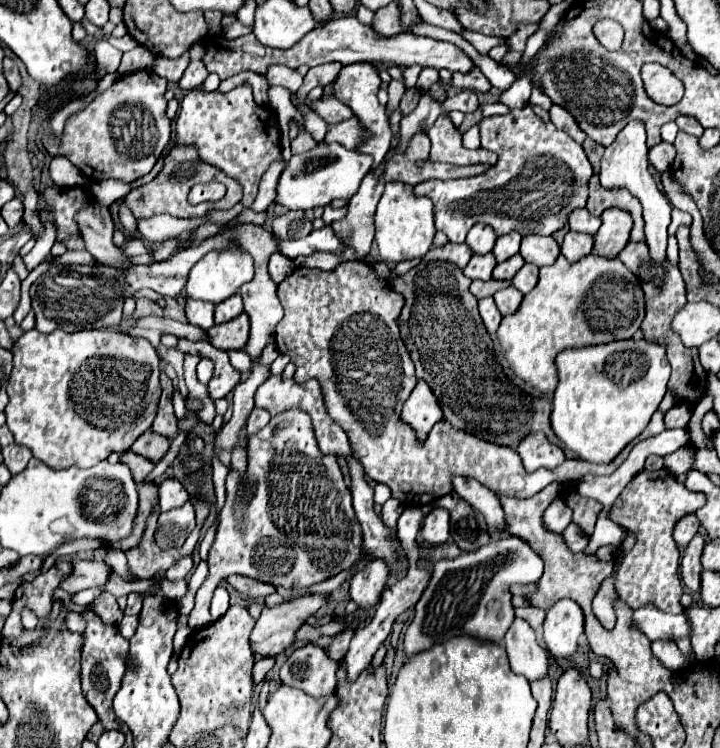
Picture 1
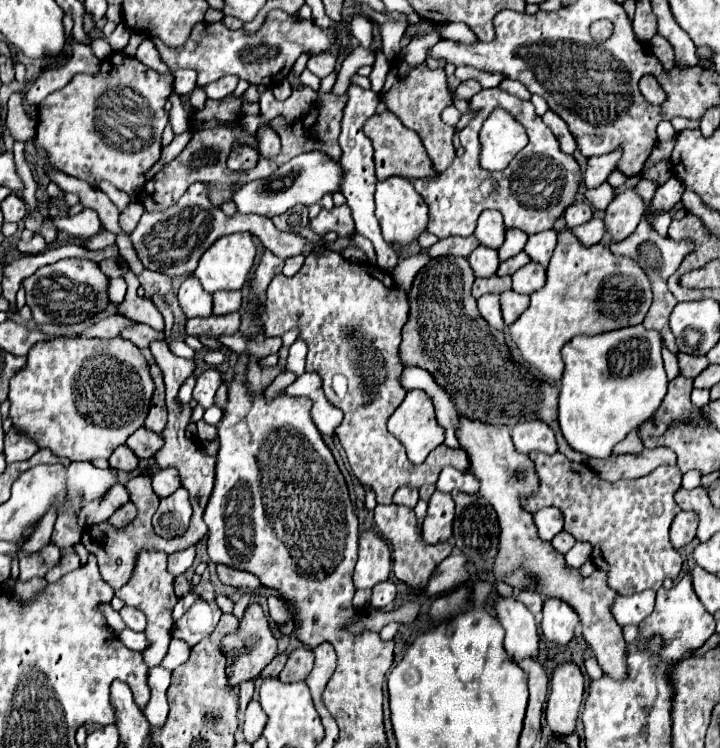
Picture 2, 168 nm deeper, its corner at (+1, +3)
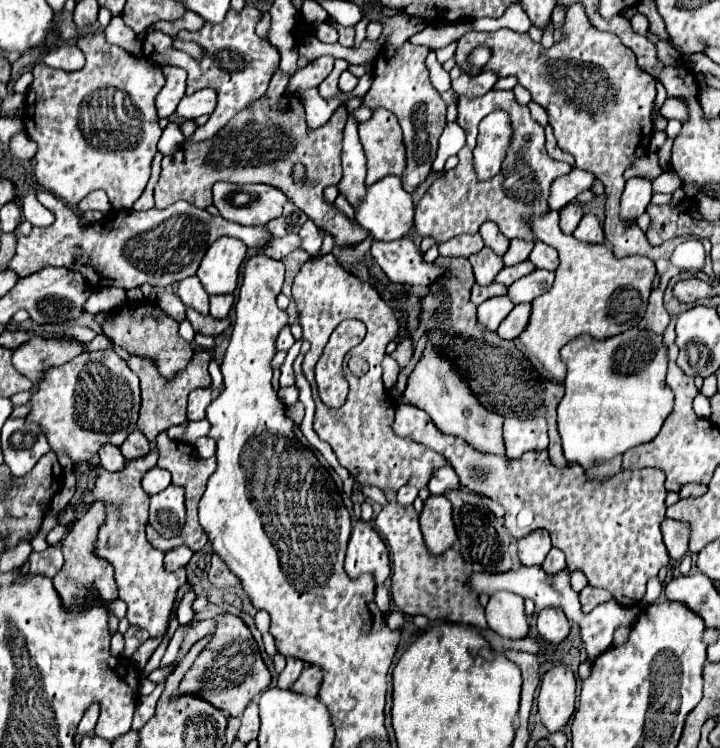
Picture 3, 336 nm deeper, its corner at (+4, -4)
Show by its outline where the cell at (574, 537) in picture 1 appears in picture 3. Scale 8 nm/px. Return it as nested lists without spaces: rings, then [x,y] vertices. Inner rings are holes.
[[[551,549],[549,555],[547,555],[547,559],[543,561],[541,569],[543,569],[547,575],[557,575],[557,573],[561,573],[561,571],[565,569],[565,555],[563,555],[563,551]]]

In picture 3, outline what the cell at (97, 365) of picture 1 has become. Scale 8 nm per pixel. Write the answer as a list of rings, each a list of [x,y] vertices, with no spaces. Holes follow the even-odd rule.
[[[113,351],[81,353],[61,367],[45,371],[45,377],[31,397],[31,413],[27,419],[41,425],[49,435],[53,451],[65,451],[73,463],[87,463],[95,459],[97,451],[105,443],[121,445],[135,429],[141,397],[139,379],[127,367],[127,363]]]

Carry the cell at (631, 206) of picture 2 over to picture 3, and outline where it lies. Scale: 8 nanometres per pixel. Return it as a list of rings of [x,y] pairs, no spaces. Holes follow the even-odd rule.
[[[631,177],[625,183],[625,191],[621,197],[621,215],[629,221],[635,221],[641,213],[645,213],[649,201],[651,201],[651,195],[653,195],[651,179]]]

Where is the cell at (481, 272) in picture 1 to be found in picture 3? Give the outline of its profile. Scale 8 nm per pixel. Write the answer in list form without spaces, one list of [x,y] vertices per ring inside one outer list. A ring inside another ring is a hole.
[[[483,247],[479,253],[471,255],[469,261],[473,265],[473,273],[479,285],[493,283],[497,273],[503,269],[503,257],[493,253],[489,247]]]

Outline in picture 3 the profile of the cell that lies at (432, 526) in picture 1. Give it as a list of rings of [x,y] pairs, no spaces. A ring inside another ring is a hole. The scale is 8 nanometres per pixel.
[[[431,495],[425,501],[419,525],[425,545],[433,555],[441,555],[457,541],[457,531],[451,519],[451,503],[443,495]]]

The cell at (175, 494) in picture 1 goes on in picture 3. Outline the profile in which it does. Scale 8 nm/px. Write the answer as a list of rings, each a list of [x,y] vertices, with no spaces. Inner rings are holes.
[[[153,467],[151,471],[147,471],[143,475],[141,483],[143,483],[143,489],[147,495],[155,495],[157,491],[163,491],[165,487],[171,485],[171,475],[169,475],[169,471],[165,471],[161,467]]]

